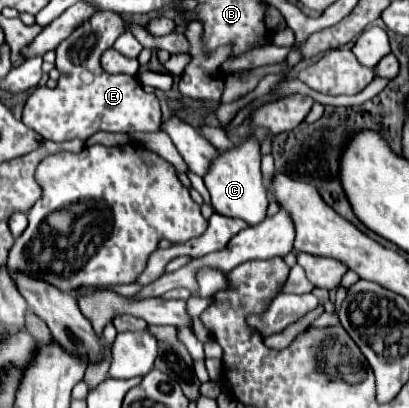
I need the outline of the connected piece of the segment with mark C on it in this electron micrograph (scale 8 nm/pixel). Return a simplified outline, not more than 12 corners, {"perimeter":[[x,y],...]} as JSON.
{"perimeter":[[251,138],[211,164],[203,180],[215,212],[249,226],[269,198]]}

